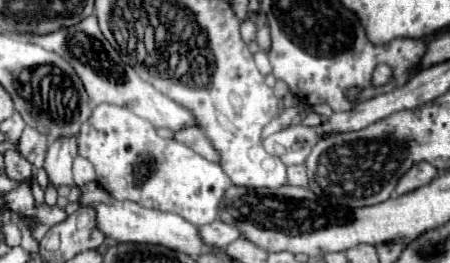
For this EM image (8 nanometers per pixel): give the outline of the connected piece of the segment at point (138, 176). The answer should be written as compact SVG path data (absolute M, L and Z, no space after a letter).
M97 105L91 117L83 123L79 131L79 155L89 159L97 173L97 183L119 201L135 201L147 209L177 213L195 225L209 225L219 215L219 203L225 191L233 185L225 175L221 165L205 161L187 145L177 143L175 139L163 139L155 133L149 121L137 117L129 107L119 105Z

